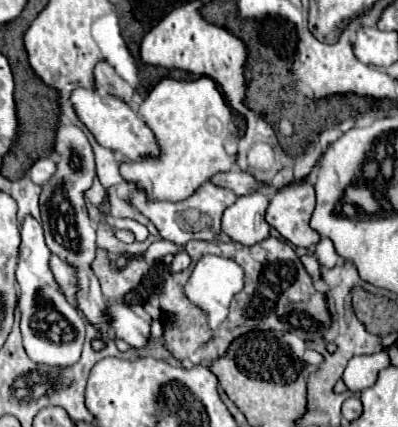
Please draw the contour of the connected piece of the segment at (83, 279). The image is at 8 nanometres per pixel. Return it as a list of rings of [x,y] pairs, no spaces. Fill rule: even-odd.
[[[59,124],[57,132],[55,132],[53,152],[59,156],[57,170],[51,176],[51,180],[47,180],[47,184],[43,184],[43,192],[39,198],[45,242],[53,254],[57,254],[65,264],[69,264],[77,270],[77,284],[79,284],[77,306],[95,328],[101,328],[101,326],[107,326],[105,324],[107,300],[103,298],[97,276],[93,274],[93,268],[91,268],[91,264],[95,260],[97,244],[95,244],[95,228],[91,224],[91,218],[89,218],[87,206],[85,206],[85,190],[91,188],[93,178],[95,178],[93,150],[91,150],[91,144],[83,130],[79,130],[77,126]]]

